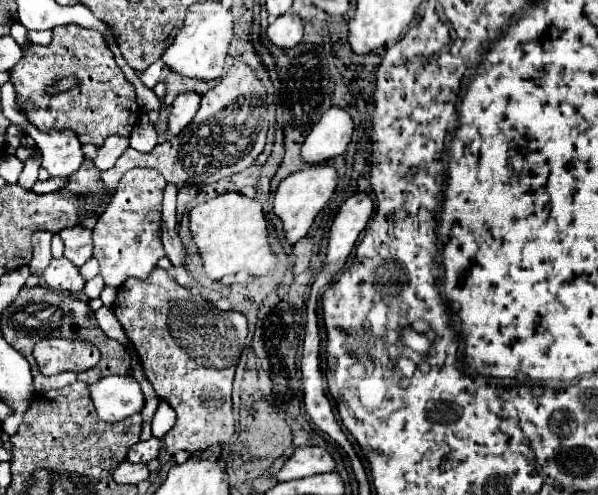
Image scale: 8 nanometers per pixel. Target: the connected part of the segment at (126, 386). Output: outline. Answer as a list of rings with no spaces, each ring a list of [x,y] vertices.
[[[132,375],[104,377],[90,387],[96,413],[102,421],[118,423],[142,411],[144,395]]]

